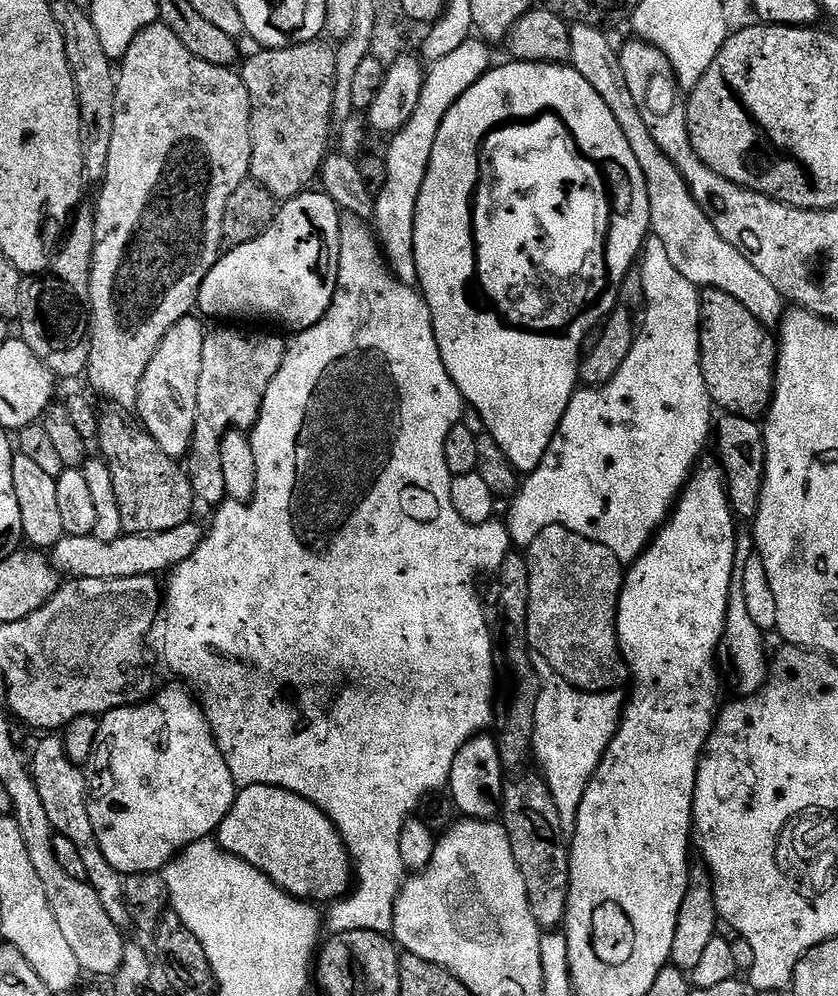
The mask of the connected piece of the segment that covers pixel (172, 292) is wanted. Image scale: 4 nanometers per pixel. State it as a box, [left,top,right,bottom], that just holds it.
[86,23,252,409]

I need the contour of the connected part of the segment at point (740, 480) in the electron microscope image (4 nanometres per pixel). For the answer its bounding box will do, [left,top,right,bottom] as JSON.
[714,415,764,521]

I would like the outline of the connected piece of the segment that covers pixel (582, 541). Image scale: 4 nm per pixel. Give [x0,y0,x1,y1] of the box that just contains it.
[526,526,630,692]

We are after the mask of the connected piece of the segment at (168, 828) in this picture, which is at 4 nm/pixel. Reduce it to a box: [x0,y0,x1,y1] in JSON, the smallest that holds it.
[86,688,238,876]

